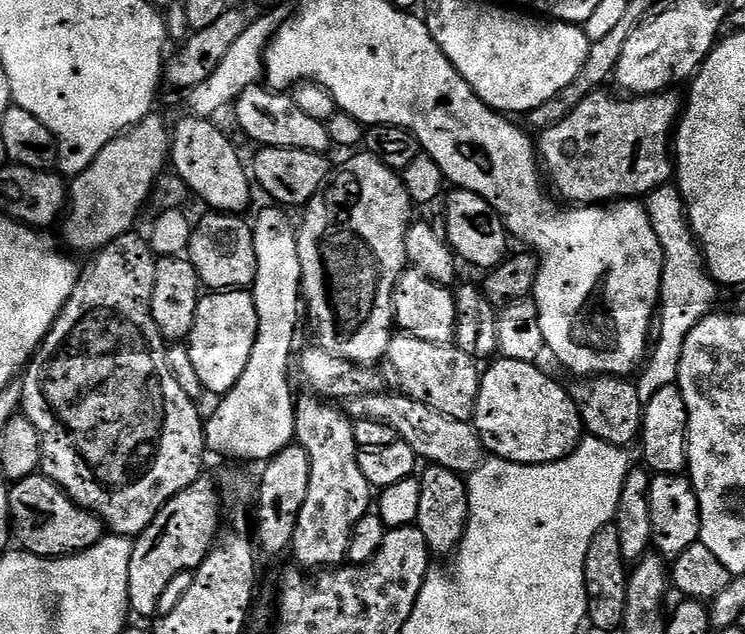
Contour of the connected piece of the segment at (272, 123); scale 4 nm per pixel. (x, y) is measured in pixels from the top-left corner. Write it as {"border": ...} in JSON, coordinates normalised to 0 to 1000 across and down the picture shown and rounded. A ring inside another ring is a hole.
{"border":[[[358,136],[332,139],[317,158],[314,178],[322,202],[344,226],[357,233],[399,233],[412,240],[439,241],[446,233],[446,219],[436,191],[416,186],[400,167],[391,150]]]}

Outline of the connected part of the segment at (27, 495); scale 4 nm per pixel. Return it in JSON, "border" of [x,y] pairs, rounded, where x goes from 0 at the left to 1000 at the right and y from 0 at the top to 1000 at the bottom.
{"border":[[[50,748],[30,754],[15,765],[15,773],[16,842],[31,869],[66,880],[101,877],[105,871],[121,868],[140,850],[140,822],[125,808],[105,800],[67,752]]]}

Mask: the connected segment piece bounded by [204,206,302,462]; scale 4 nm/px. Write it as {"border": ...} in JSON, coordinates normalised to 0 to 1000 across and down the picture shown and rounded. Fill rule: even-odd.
{"border":[[[360,325],[341,347],[338,374],[341,375],[341,401],[344,402],[344,442],[336,456],[341,470],[341,483],[346,495],[346,527],[341,533],[341,552],[336,552],[336,571],[330,571],[330,584],[325,584],[325,596],[319,596],[309,617],[294,626],[290,651],[278,658],[274,672],[274,697],[281,715],[291,713],[295,719],[307,719],[311,726],[349,726],[358,729],[373,715],[388,705],[397,694],[397,632],[392,625],[392,599],[387,595],[387,580],[395,574],[397,543],[397,516],[405,505],[405,420],[400,407],[400,360],[376,325]]]}

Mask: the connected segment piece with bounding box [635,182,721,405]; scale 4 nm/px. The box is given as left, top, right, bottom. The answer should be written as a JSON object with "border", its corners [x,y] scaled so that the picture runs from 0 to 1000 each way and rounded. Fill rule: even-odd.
{"border":[[[898,287],[887,297],[879,297],[877,303],[870,304],[863,325],[870,333],[872,356],[878,356],[878,369],[883,369],[883,382],[891,402],[891,431],[886,446],[883,481],[883,522],[879,525],[878,547],[867,571],[870,577],[864,588],[863,584],[858,588],[859,599],[852,601],[856,628],[860,637],[866,639],[872,634],[872,628],[878,628],[878,621],[883,621],[883,615],[911,601],[921,533],[926,521],[937,514],[937,508],[956,497],[962,484],[961,472],[965,470],[968,456],[950,431],[945,399],[934,374],[929,371],[929,356],[923,352],[923,331],[911,295]]]}

